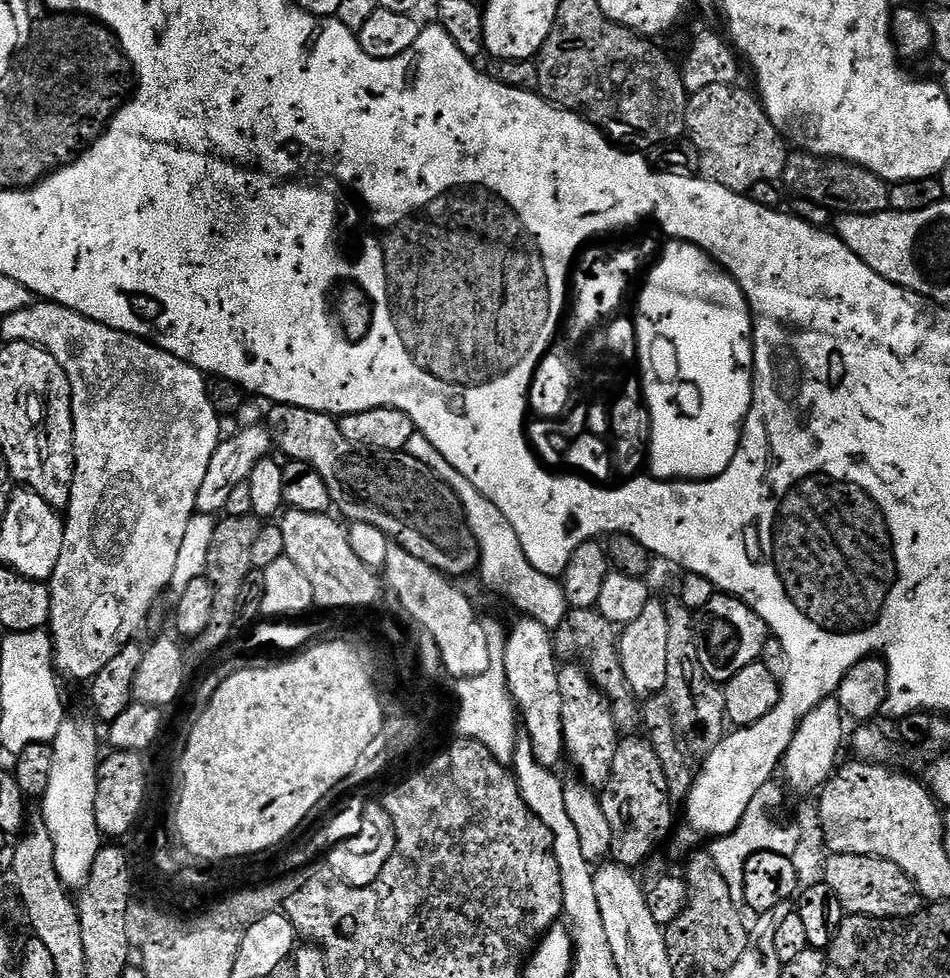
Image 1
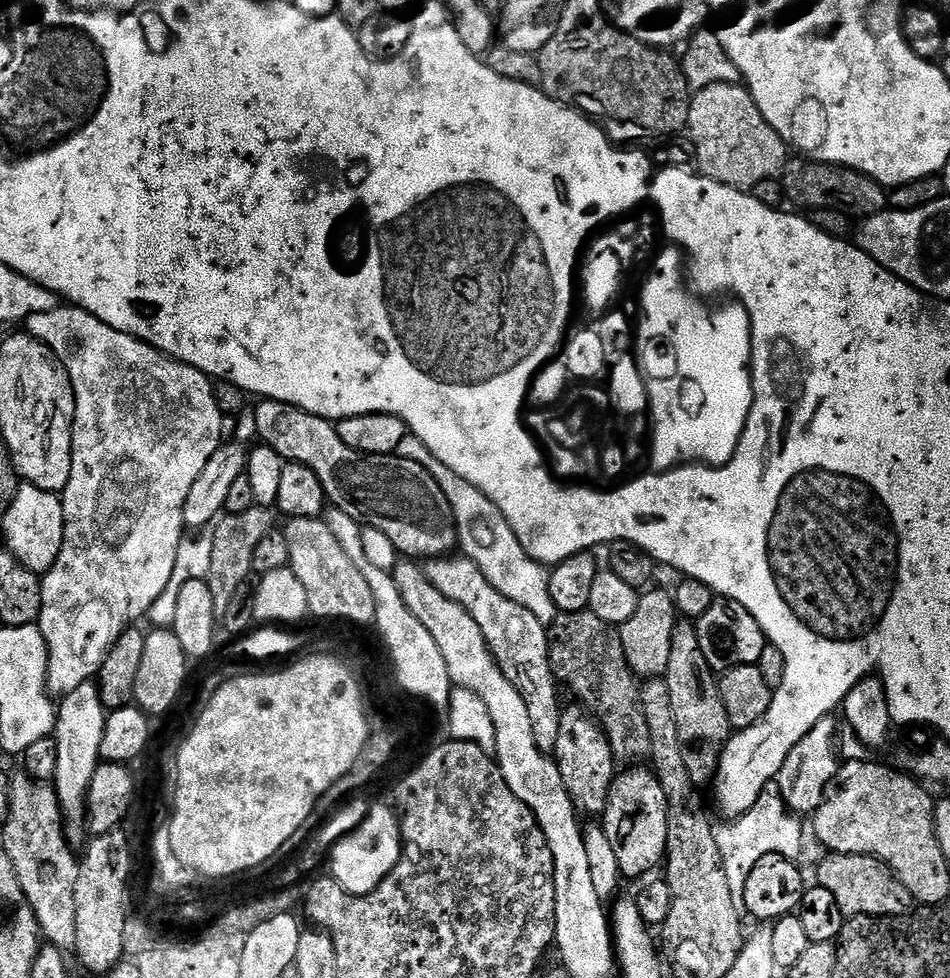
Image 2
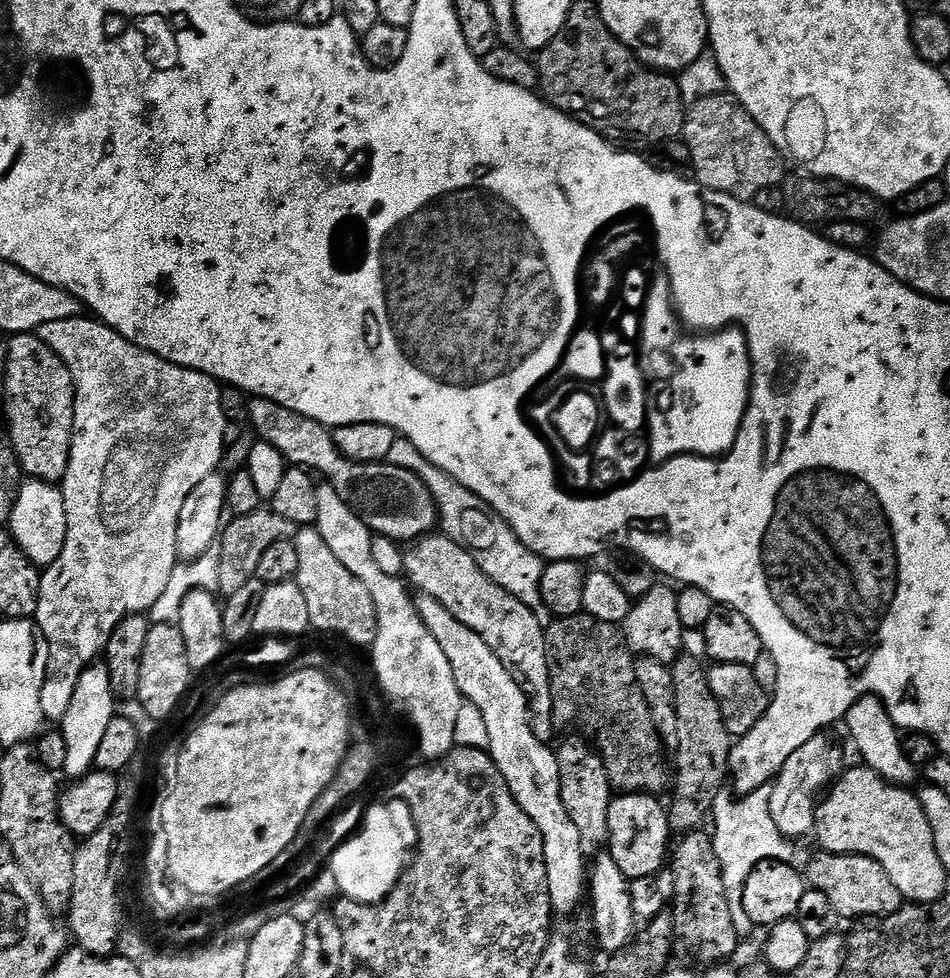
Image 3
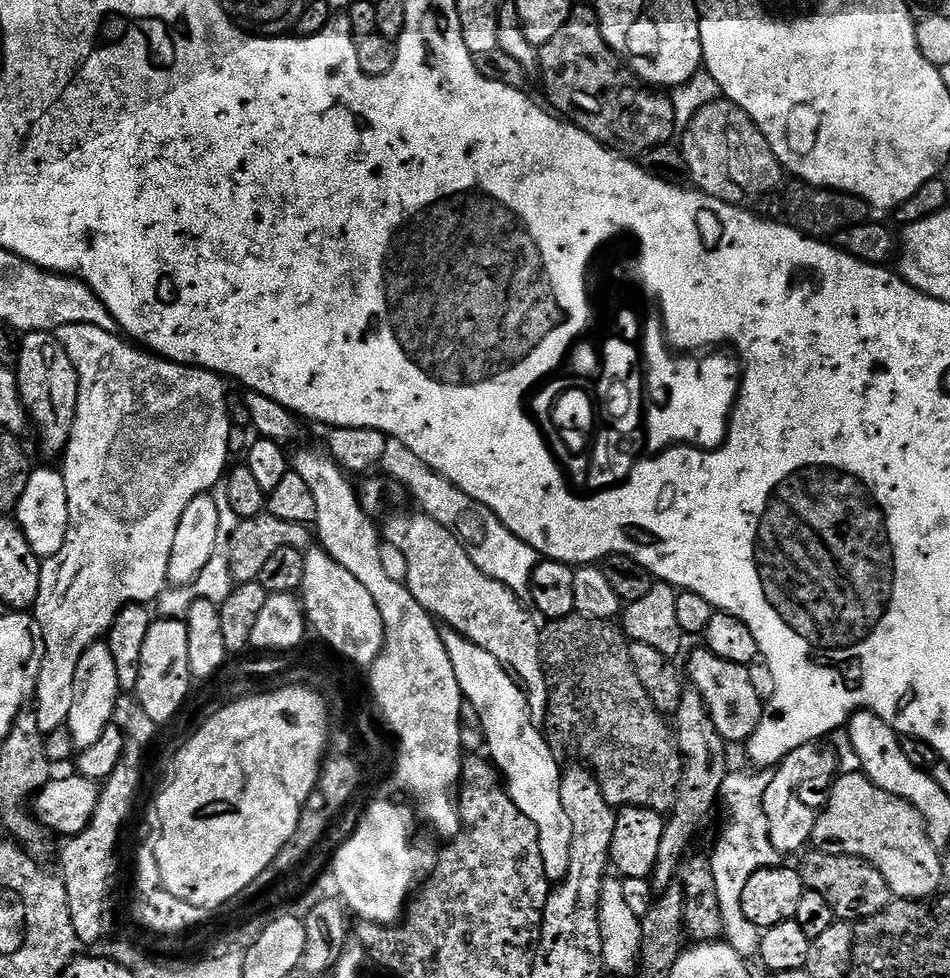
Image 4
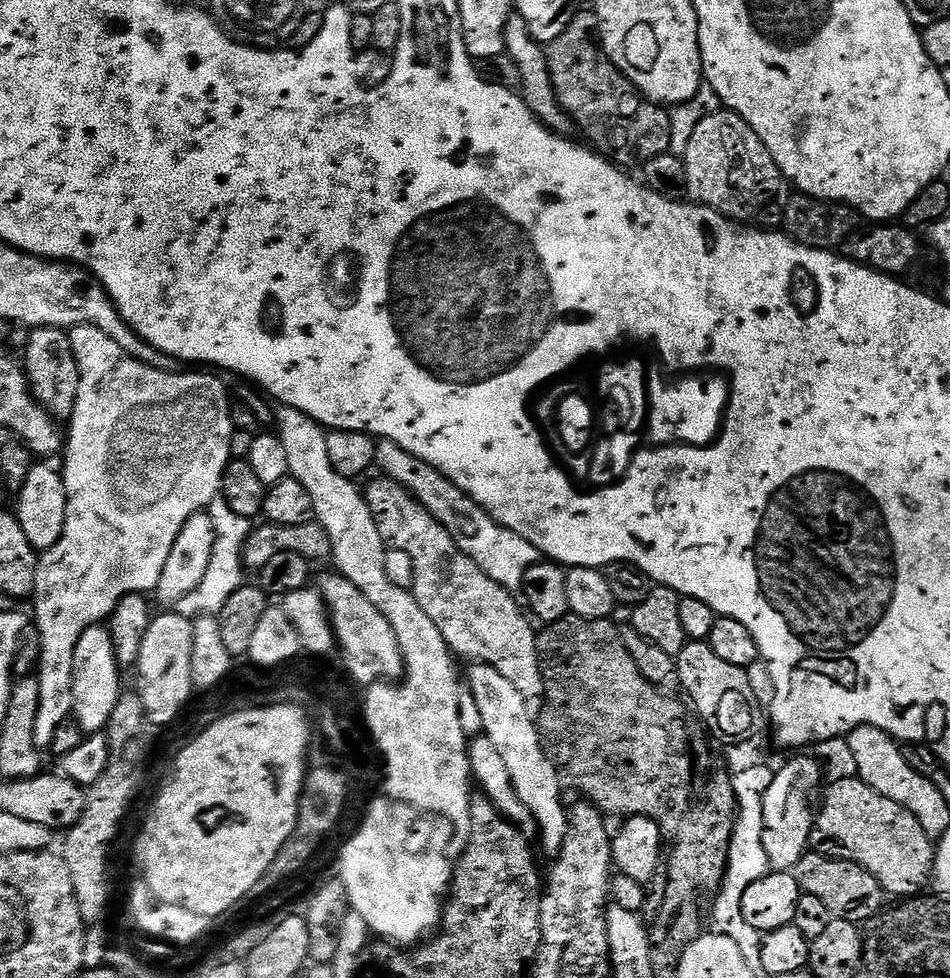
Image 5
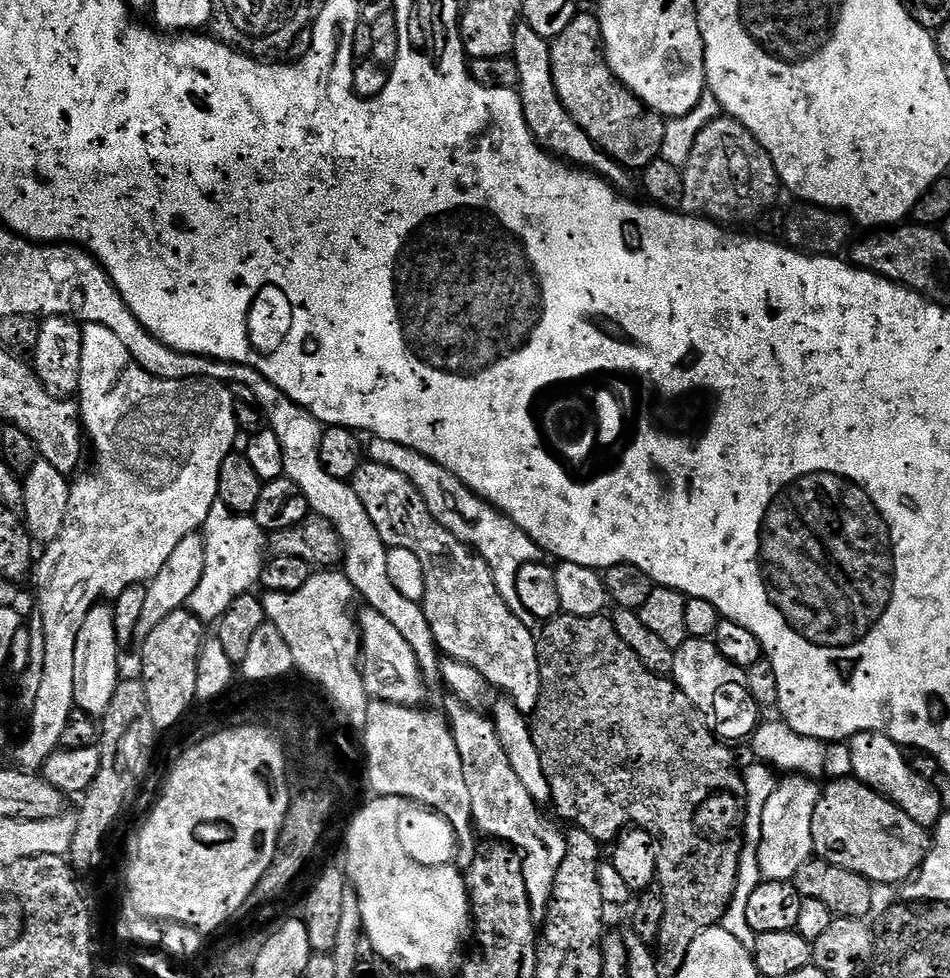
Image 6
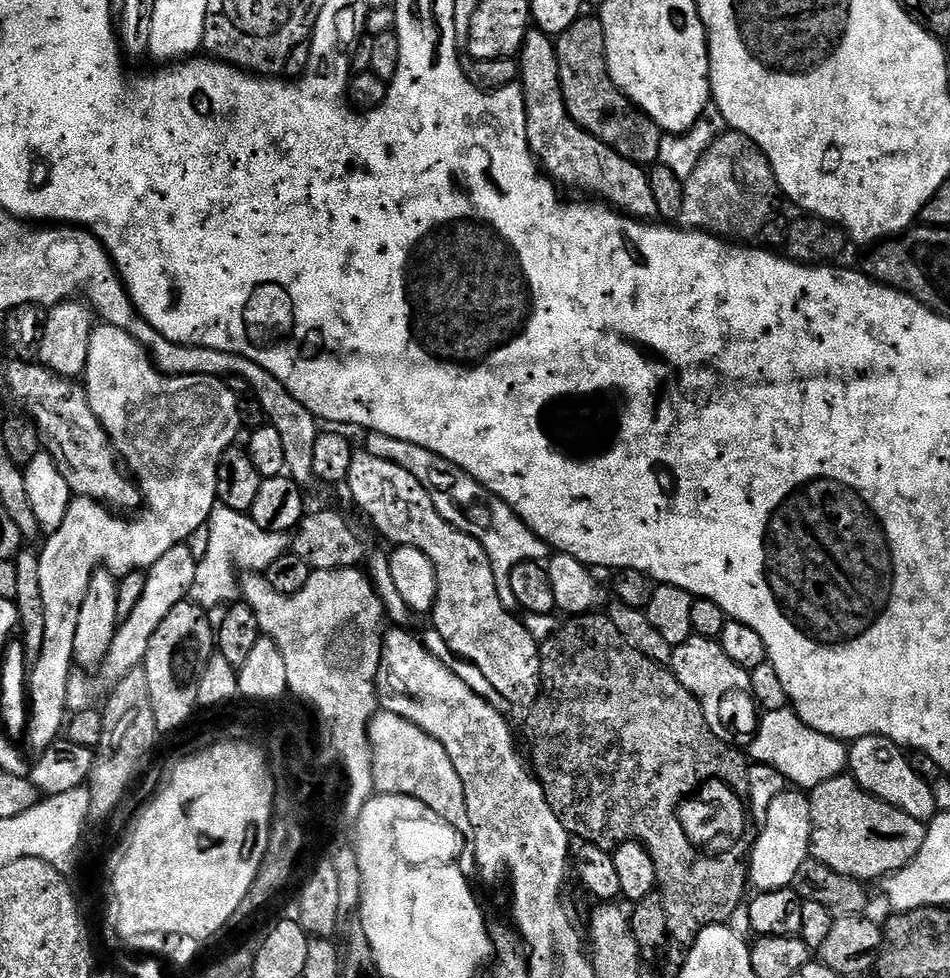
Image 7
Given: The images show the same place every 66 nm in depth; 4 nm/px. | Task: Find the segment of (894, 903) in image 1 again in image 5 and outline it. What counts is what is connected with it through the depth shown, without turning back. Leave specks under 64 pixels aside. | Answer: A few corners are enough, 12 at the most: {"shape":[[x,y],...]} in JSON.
{"shape":[[809,850],[790,871],[837,920],[863,925],[885,907],[861,864]]}

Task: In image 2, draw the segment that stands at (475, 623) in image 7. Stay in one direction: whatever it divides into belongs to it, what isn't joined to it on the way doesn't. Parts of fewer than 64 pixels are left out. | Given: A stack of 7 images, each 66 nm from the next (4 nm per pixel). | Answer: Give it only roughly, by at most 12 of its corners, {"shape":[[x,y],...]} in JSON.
{"shape":[[463,554],[423,565],[458,602],[555,753],[562,703],[548,629]]}

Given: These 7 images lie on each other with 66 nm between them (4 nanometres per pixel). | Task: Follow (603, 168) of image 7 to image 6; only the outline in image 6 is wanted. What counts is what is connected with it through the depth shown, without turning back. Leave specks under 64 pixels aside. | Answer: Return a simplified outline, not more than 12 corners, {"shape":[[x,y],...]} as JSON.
{"shape":[[514,30],[524,121],[545,152],[617,190],[629,169],[610,159],[558,98],[551,43]]}

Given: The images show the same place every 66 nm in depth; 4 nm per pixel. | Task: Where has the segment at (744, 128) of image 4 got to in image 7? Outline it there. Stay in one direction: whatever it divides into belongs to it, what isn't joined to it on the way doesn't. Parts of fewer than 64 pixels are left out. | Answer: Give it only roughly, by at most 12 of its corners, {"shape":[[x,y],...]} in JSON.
{"shape":[[724,131],[684,180],[679,223],[759,237],[781,195],[762,150]]}

